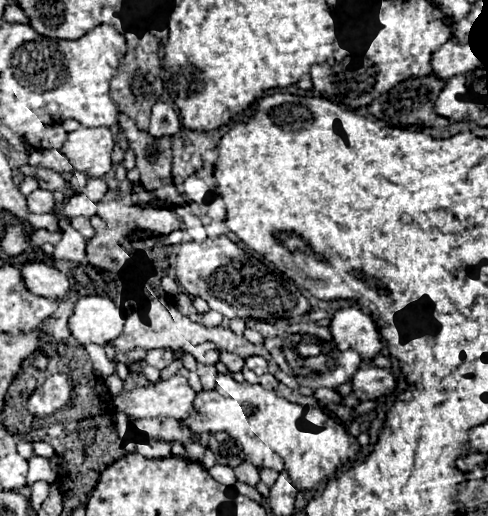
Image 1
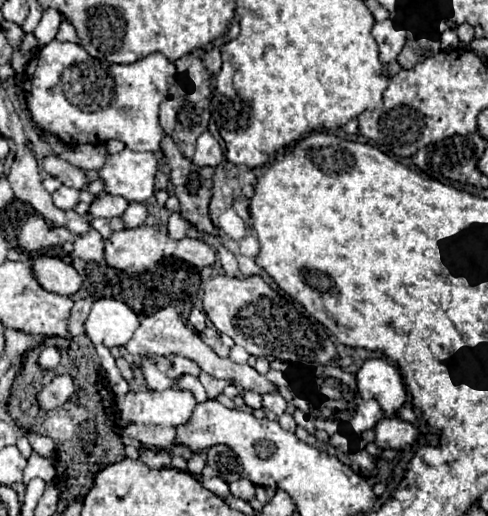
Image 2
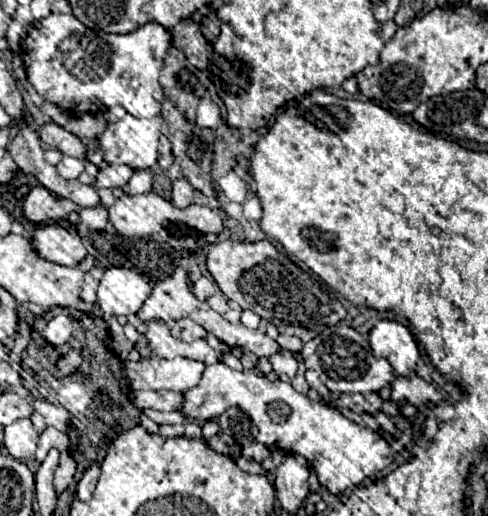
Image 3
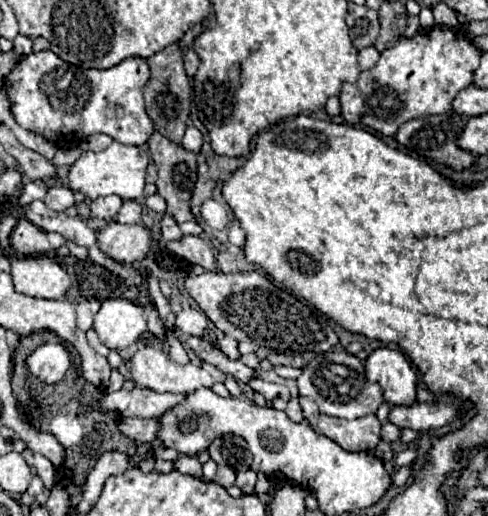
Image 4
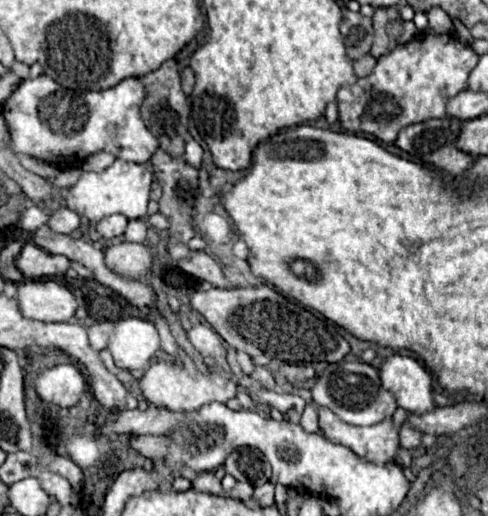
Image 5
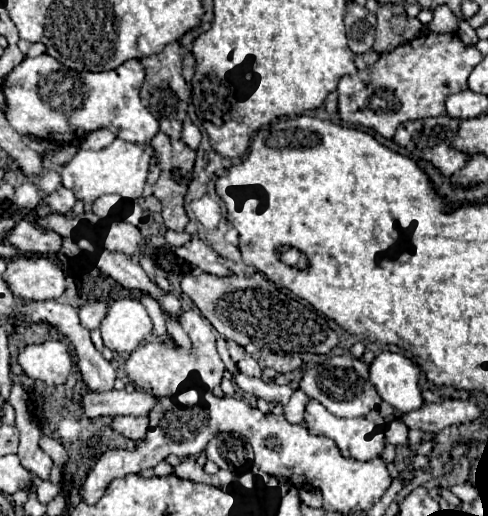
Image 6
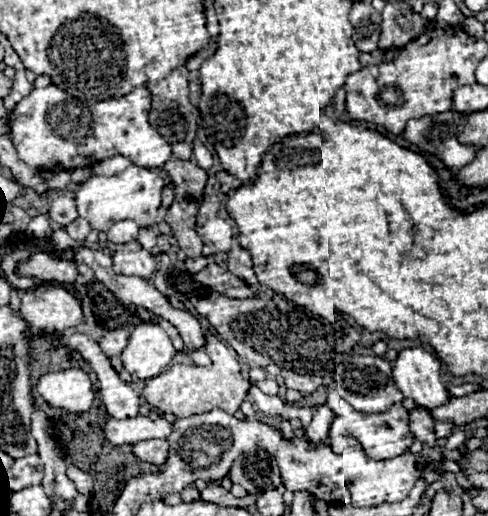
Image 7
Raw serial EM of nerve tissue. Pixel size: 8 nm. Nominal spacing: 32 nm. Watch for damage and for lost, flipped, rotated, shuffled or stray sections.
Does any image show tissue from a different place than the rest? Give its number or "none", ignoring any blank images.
none

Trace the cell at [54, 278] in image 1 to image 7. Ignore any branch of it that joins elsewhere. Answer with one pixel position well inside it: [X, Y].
[50, 308]

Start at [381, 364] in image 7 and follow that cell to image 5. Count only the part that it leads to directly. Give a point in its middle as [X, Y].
[354, 392]

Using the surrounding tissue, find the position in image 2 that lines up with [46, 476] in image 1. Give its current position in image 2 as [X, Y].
[43, 472]

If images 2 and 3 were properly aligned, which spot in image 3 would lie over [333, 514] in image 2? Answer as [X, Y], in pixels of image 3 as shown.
[349, 474]

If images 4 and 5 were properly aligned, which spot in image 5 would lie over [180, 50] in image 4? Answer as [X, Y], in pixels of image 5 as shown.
[177, 66]

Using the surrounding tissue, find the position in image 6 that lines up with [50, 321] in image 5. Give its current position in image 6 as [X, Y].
[40, 298]

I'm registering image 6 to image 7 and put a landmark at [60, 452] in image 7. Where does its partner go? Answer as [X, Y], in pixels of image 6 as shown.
[36, 423]

